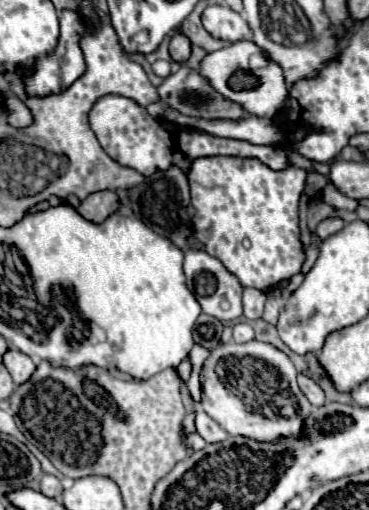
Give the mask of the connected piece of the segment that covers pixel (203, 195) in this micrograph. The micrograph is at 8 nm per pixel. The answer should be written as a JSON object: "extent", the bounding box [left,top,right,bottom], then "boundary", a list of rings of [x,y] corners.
{"extent":[187,155,305,291],"boundary":[[[213,155],[211,159],[195,159],[187,179],[191,187],[191,205],[195,207],[191,219],[193,237],[209,255],[217,257],[233,275],[237,275],[243,287],[269,291],[275,283],[287,281],[301,271],[305,251],[299,229],[299,201],[305,187],[305,169],[285,167],[283,171],[271,171],[271,167],[259,163],[259,159]]]}

